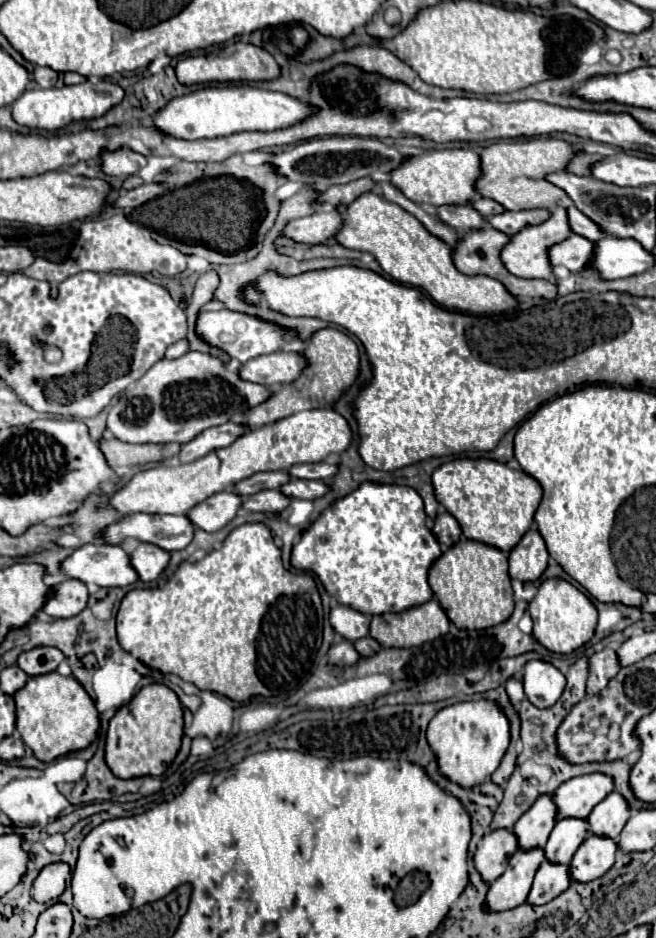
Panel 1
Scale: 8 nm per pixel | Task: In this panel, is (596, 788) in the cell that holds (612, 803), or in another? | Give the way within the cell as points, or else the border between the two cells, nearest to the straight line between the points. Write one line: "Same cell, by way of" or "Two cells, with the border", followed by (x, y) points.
Two cells, with the border (585, 819), (607, 794), (614, 791)

